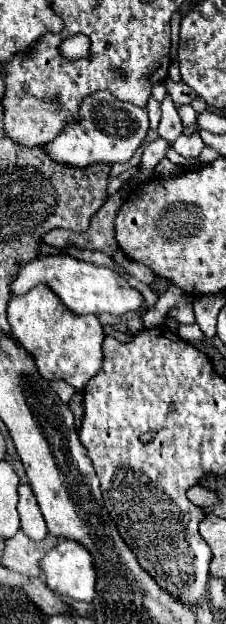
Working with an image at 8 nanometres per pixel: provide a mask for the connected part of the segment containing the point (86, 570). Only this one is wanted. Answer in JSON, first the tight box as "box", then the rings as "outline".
{"box":[39,540,95,602],"outline":[[[59,540],[41,560],[39,568],[49,590],[73,600],[91,602],[95,596],[95,568],[91,554],[73,540]]]}

